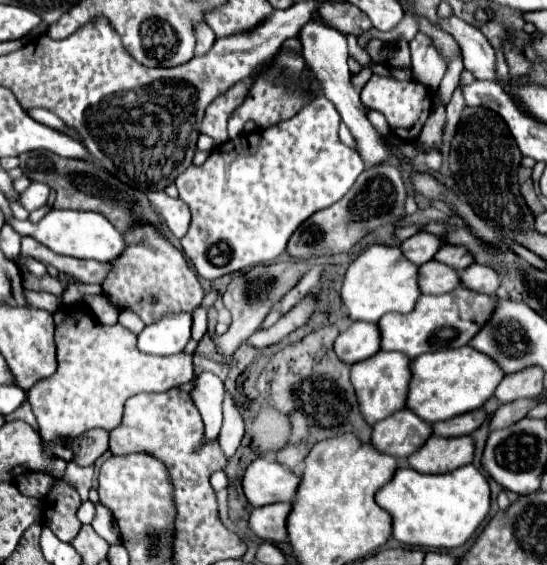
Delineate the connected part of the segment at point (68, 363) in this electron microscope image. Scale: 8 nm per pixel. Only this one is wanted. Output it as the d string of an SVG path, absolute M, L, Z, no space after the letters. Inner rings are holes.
M86 304L66 308L64 320L56 326L58 370L38 382L28 394L28 404L38 422L38 434L42 442L54 444L54 456L70 462L74 454L64 442L72 442L86 430L102 428L112 432L122 422L124 402L130 396L140 392L166 392L194 378L192 354L148 356L138 352L136 338L120 322L114 326L98 322Z

